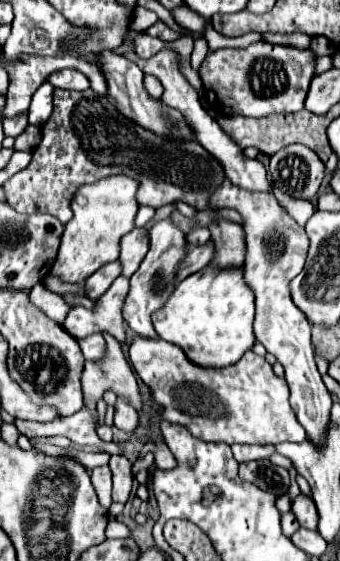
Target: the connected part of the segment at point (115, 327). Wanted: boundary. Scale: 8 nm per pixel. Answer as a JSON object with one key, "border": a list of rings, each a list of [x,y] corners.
{"border":[[[118,276],[114,284],[108,288],[108,292],[98,298],[98,304],[94,310],[88,310],[84,306],[74,306],[66,320],[64,328],[74,338],[86,338],[94,332],[110,332],[120,342],[124,342],[124,320],[122,320],[122,304],[126,300],[126,292],[130,290],[130,278]]]}

